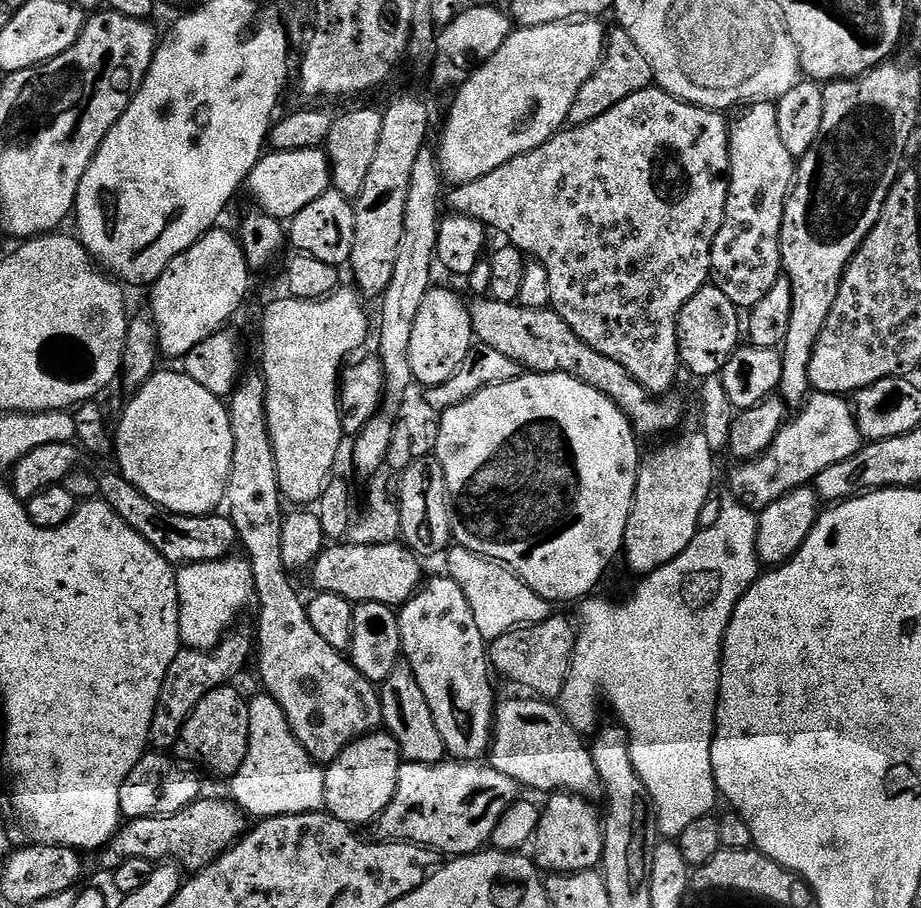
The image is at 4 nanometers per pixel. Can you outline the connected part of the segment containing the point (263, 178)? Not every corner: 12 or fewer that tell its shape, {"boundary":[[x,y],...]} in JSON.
{"boundary":[[269,151],[246,181],[255,207],[291,221],[329,191],[327,151]]}

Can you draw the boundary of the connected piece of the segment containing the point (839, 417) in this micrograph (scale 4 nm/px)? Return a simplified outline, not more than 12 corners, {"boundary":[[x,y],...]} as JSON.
{"boundary":[[809,395],[728,476],[757,514],[861,450],[845,397]]}

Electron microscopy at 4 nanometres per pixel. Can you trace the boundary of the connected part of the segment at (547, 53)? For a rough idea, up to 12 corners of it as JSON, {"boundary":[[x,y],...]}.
{"boundary":[[596,18],[517,27],[455,89],[440,171],[474,182],[569,123]]}

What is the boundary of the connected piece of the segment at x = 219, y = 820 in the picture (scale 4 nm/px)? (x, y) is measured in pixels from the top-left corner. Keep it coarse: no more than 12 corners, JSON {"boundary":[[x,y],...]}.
{"boundary":[[201,798],[125,823],[99,853],[175,862],[192,874],[246,831],[235,803]]}

